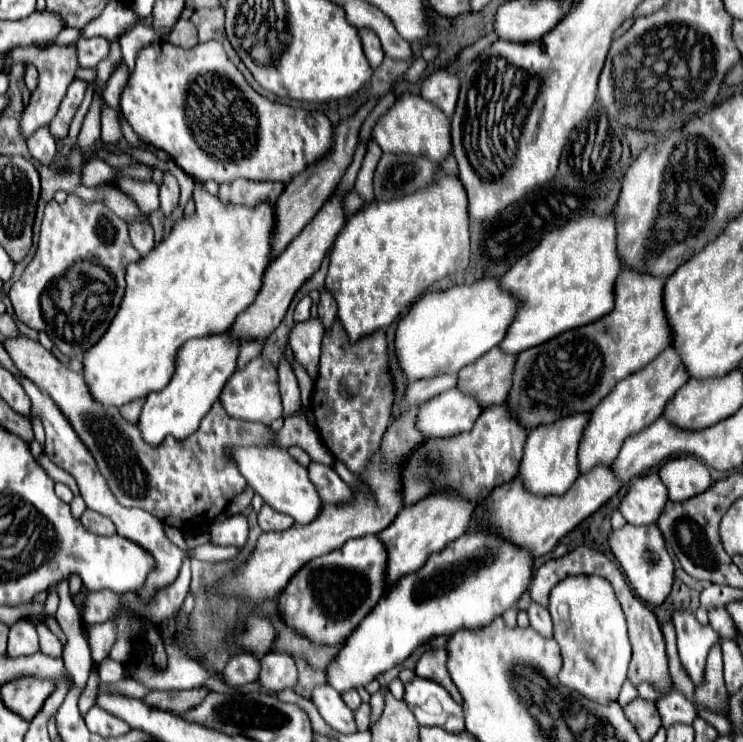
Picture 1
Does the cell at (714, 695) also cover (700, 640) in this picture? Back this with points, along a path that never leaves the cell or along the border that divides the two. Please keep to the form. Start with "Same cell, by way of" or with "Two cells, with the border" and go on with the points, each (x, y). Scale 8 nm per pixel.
Two cells, with the border (697, 687), (701, 687), (705, 683), (705, 670), (709, 650), (711, 649), (711, 646), (714, 646), (717, 642), (720, 641)

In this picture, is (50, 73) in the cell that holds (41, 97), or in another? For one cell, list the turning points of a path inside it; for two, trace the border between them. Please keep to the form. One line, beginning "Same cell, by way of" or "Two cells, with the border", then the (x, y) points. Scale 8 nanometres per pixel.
Same cell, by way of (47, 85)

